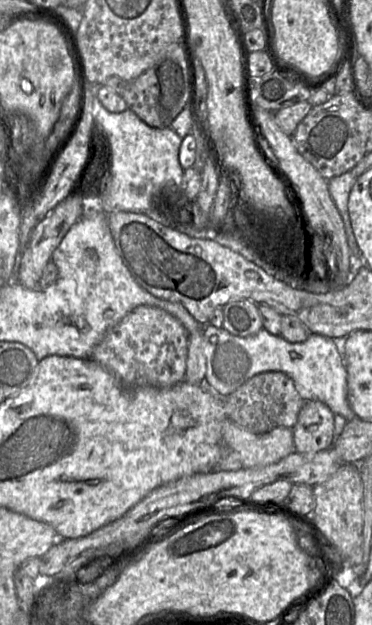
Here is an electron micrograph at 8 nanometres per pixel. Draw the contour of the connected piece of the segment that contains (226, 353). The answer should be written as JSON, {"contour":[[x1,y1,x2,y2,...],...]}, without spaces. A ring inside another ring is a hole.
{"contour":[[203,325,203,351,206,357,206,382,222,396,228,396,253,376,264,372,283,372,294,382,295,388,304,401,318,400,325,403,334,414,343,416,347,421,356,418,347,399,347,372,344,358,339,353,330,337,310,334,304,342,290,343,281,335,273,335,264,328,256,334,239,337,229,333,224,328,213,325]]}

